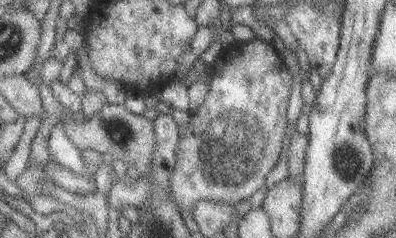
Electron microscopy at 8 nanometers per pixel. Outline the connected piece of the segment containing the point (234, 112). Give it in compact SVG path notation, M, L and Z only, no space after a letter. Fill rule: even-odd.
M260 39L245 44L229 43L226 44L217 54L215 62L212 64L212 73L208 84L207 94L204 96L202 104L196 109L195 113L190 116L188 123L185 124L185 132L182 133L182 139L177 141L177 150L175 153L175 164L169 175L170 195L179 211L179 208L187 210L191 213L198 200L206 200L213 202L223 201L235 206L239 201L247 200L258 189L263 189L266 185L266 174L278 161L280 151L282 151L282 137L284 137L287 126L285 118L285 109L290 95L291 76L286 69L285 63L281 61L273 45L268 44Z

